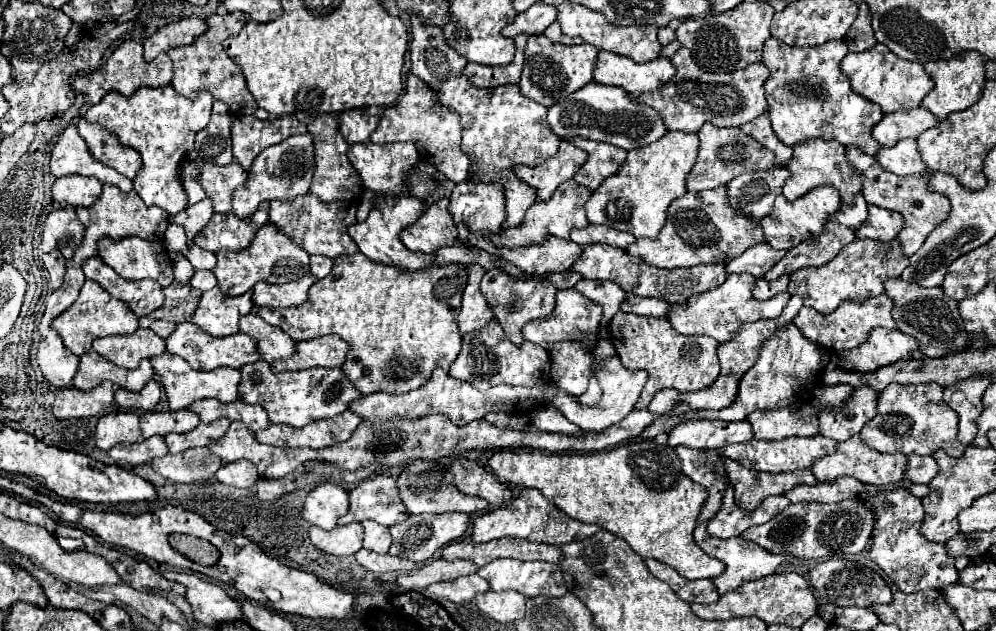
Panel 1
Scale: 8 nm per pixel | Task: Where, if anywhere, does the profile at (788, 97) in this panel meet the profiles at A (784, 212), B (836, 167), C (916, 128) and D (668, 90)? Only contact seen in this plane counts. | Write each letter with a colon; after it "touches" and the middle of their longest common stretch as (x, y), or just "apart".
A: apart
B: touches (822, 139)
C: touches (872, 130)
D: touches (764, 84)

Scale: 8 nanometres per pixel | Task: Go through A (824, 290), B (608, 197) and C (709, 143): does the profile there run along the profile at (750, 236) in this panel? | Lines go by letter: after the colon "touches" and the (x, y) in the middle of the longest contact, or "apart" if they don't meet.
A: apart
B: touches (665, 219)
C: touches (707, 189)

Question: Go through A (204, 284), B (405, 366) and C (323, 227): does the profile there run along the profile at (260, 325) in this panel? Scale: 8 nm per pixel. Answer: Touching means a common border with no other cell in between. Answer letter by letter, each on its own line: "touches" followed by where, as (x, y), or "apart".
A: apart
B: touches (274, 325)
C: apart

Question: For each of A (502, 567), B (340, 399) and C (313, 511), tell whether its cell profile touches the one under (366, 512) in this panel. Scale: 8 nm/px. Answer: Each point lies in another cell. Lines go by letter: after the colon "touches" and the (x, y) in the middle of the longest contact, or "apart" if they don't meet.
A: apart
B: apart
C: touches (348, 507)

